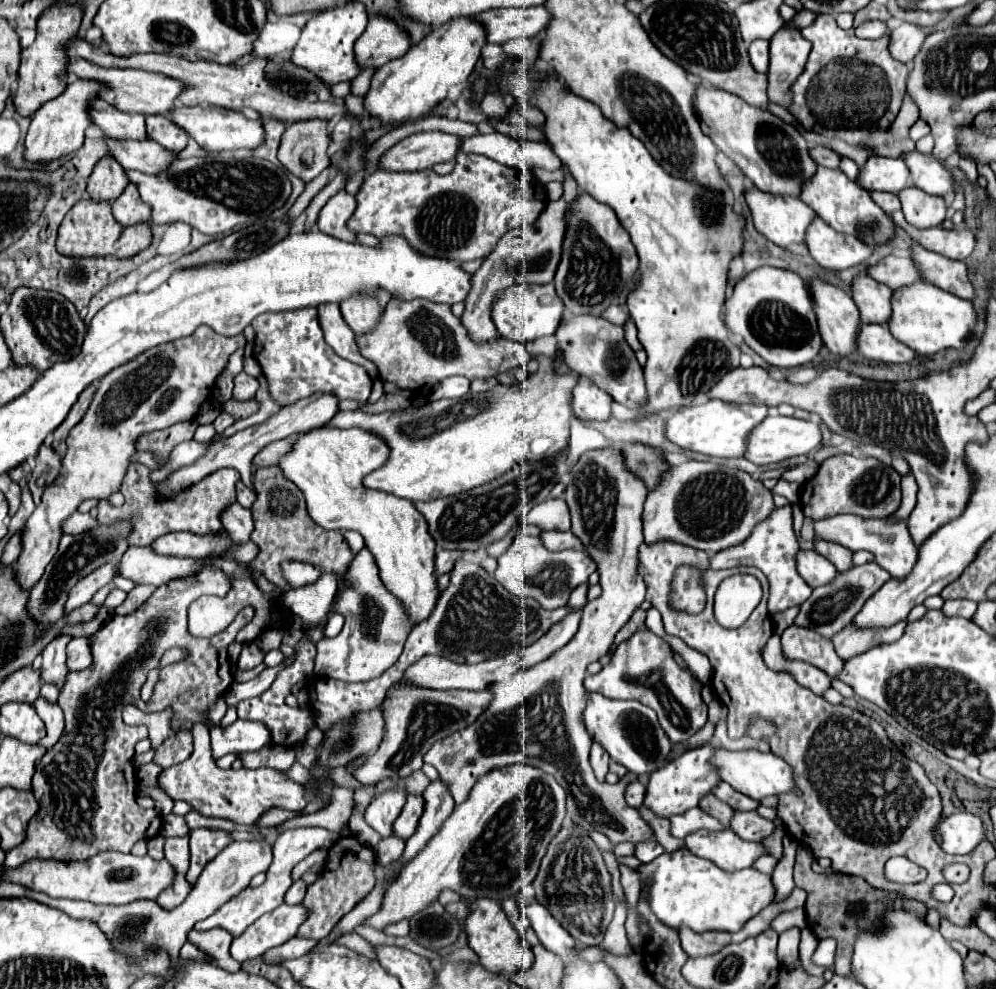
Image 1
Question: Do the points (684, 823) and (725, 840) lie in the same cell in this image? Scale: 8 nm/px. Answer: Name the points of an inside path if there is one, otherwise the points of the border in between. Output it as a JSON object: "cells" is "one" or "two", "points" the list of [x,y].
{"cells":"two","points":[[684,840],[688,835],[690,835],[690,833],[695,833],[699,830],[716,832],[726,830],[727,828]]}

